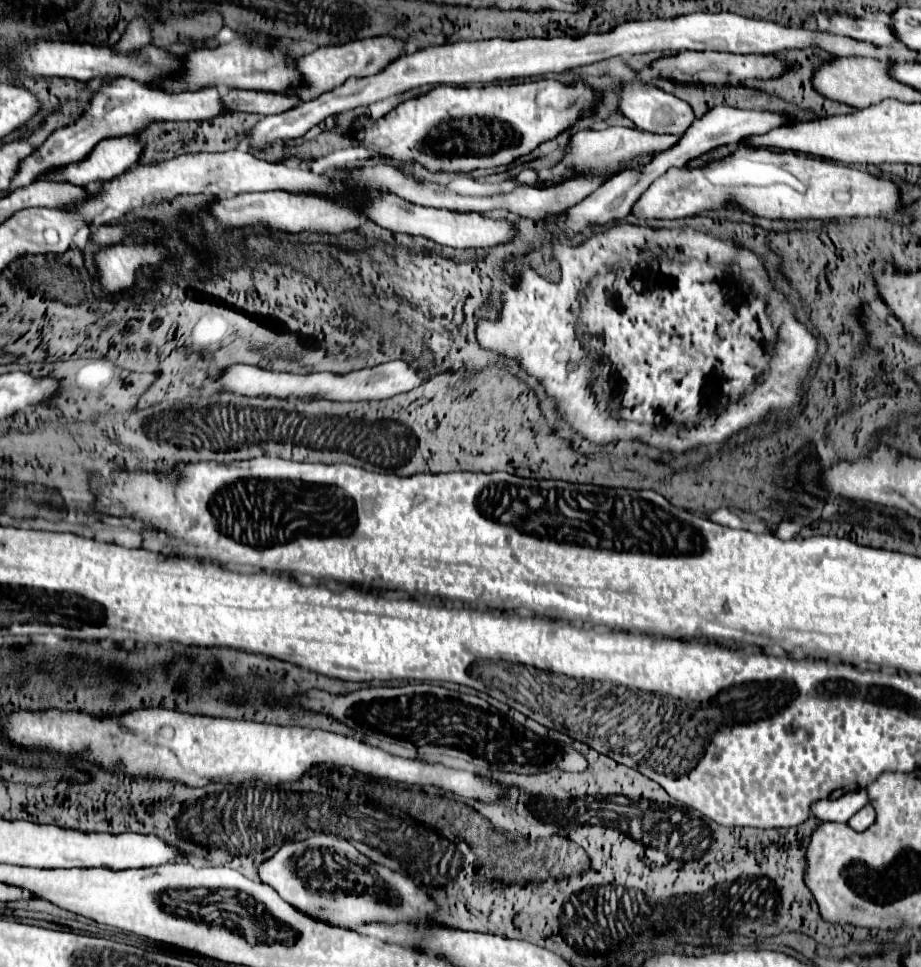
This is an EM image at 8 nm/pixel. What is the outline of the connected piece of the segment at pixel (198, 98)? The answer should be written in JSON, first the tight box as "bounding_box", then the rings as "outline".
{"bounding_box":[19,77,223,187],"outline":[[[121,77],[111,85],[103,85],[103,89],[95,93],[95,101],[85,111],[79,123],[69,125],[59,133],[53,133],[49,141],[43,145],[43,149],[35,153],[35,161],[27,161],[27,165],[23,165],[23,173],[19,173],[19,187],[33,183],[35,173],[49,169],[51,165],[67,165],[71,161],[87,157],[87,153],[91,153],[91,149],[101,139],[133,135],[155,121],[205,121],[221,113],[223,105],[219,105],[217,89],[201,89],[195,93],[167,93],[159,89],[149,89],[147,85],[141,85],[135,79]]]}

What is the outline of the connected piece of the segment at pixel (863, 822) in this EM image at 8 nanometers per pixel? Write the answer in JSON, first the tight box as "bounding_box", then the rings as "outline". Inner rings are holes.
{"bounding_box":[847,805,875,831],"outline":[[[865,805],[861,811],[857,811],[847,823],[855,829],[855,831],[865,831],[873,821],[875,821],[875,809],[871,805]]]}

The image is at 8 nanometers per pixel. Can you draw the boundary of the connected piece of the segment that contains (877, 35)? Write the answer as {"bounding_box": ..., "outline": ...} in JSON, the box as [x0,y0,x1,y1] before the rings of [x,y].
{"bounding_box":[827,13,897,47],"outline":[[[841,13],[829,15],[827,33],[849,37],[849,39],[855,39],[855,41],[873,43],[873,45],[879,45],[879,47],[891,45],[891,43],[897,41],[895,35],[891,33],[889,25],[873,23],[873,21],[867,21],[867,19],[857,19],[857,17],[849,17],[849,15],[841,15]]]}

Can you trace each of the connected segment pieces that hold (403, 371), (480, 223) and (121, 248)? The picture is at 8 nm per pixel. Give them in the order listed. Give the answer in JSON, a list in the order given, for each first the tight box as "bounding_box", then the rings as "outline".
[{"bounding_box":[223,361,423,401],"outline":[[[389,361],[371,369],[353,371],[347,375],[335,375],[335,373],[313,373],[313,375],[291,375],[291,373],[279,373],[279,371],[267,371],[251,365],[235,365],[225,371],[223,375],[223,387],[245,397],[279,397],[287,399],[291,395],[317,395],[321,399],[329,401],[365,401],[365,399],[389,399],[397,393],[405,393],[413,387],[423,383],[419,373],[411,369],[405,361]]]},{"bounding_box":[367,197,515,249],"outline":[[[381,197],[375,201],[371,209],[367,209],[367,219],[373,219],[377,225],[393,231],[393,233],[409,233],[409,235],[423,235],[441,245],[449,247],[483,247],[489,249],[497,243],[505,243],[513,239],[515,225],[511,221],[493,221],[485,219],[479,213],[455,213],[455,211],[441,211],[441,209],[427,209],[403,201],[399,197]]]},{"bounding_box":[97,245,167,293],"outline":[[[113,245],[97,253],[99,275],[105,291],[117,293],[135,283],[139,265],[159,265],[167,257],[163,247],[155,245]]]}]

